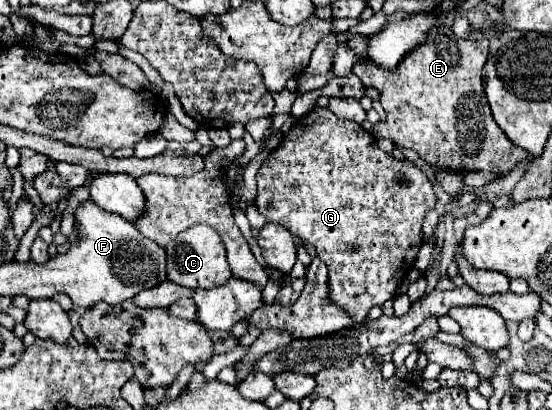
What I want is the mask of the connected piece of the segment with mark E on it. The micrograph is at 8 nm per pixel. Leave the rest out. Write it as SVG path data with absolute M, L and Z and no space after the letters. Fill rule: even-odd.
M447 27L431 29L427 41L409 53L395 71L385 71L373 63L355 65L353 73L381 93L385 121L373 127L377 139L391 139L395 147L413 149L425 163L435 169L451 171L493 171L509 173L527 161L525 149L513 145L501 127L493 121L481 71L487 63L489 41L481 31L473 31L469 39L453 35Z

